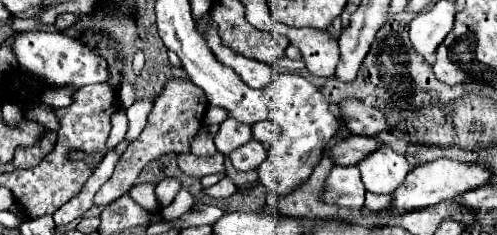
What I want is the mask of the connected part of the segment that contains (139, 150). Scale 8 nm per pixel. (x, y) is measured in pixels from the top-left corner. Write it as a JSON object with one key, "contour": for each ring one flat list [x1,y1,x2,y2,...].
{"contour":[[172,79,164,87,164,91,156,97,152,113,148,115,148,123,144,131,138,135,136,141,128,145,124,155,120,157,114,175,104,183,102,189,94,195,94,205,108,205,110,201,118,199,124,191,128,191,134,181,138,179,140,171,144,169,146,163,168,155,168,153,188,153,190,151,190,141,198,133,198,129,204,123,204,115,208,109,208,99,204,97,204,91,198,85,192,85,192,81,182,81,182,79]]}

